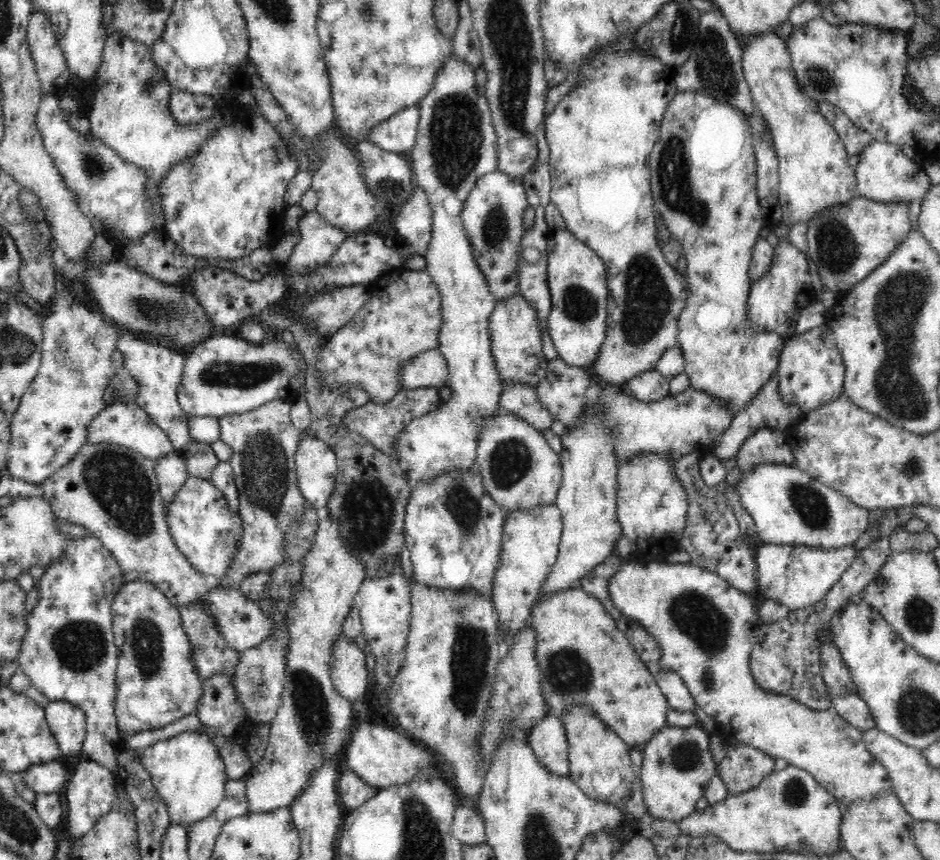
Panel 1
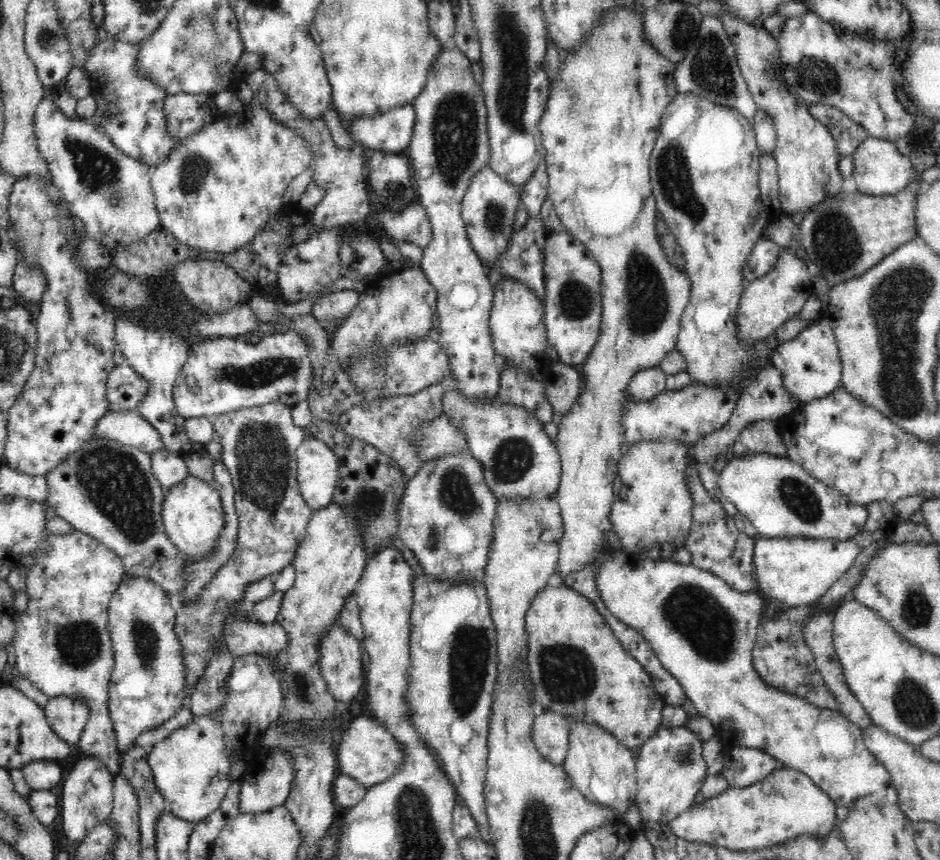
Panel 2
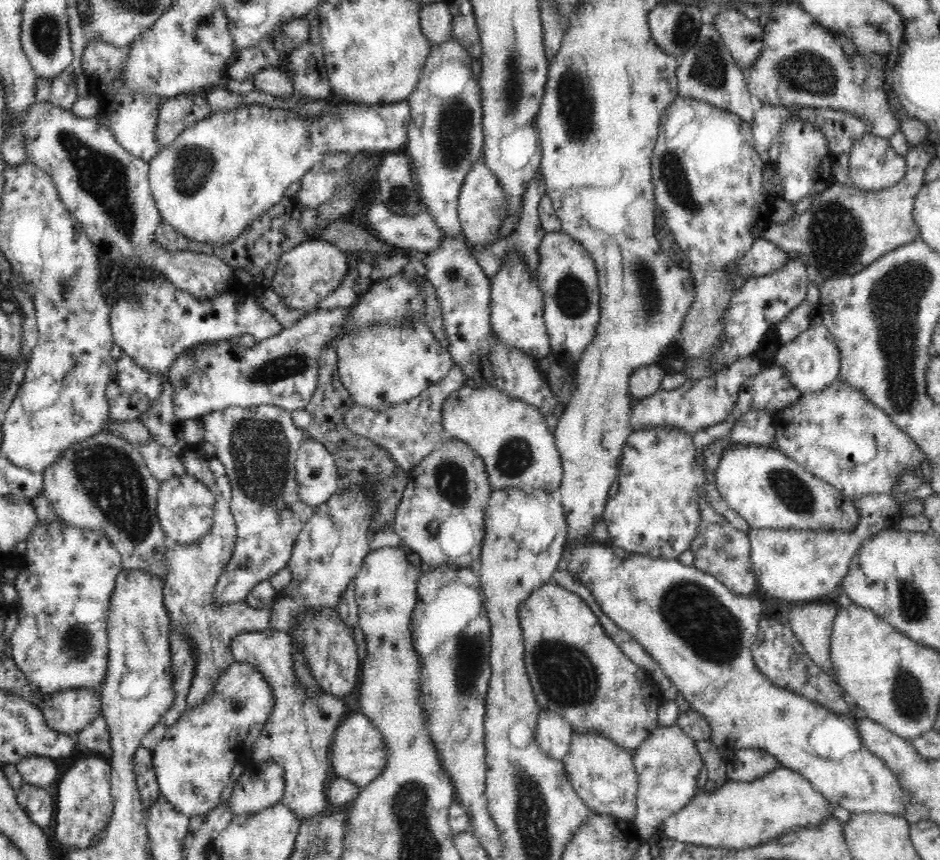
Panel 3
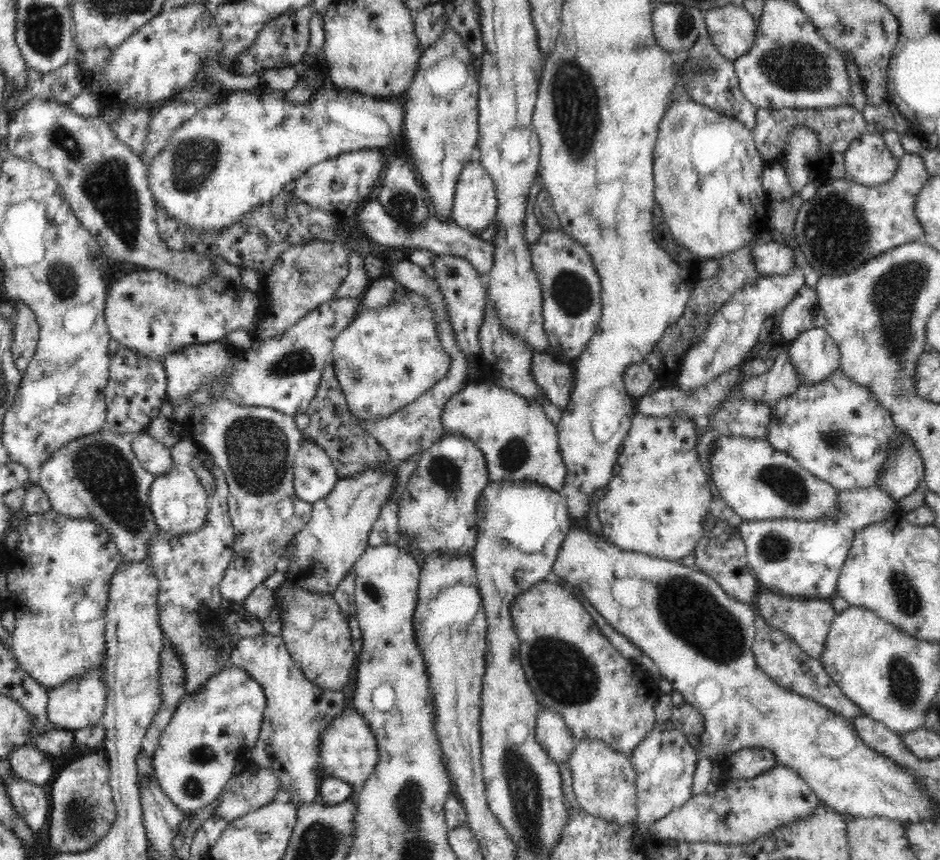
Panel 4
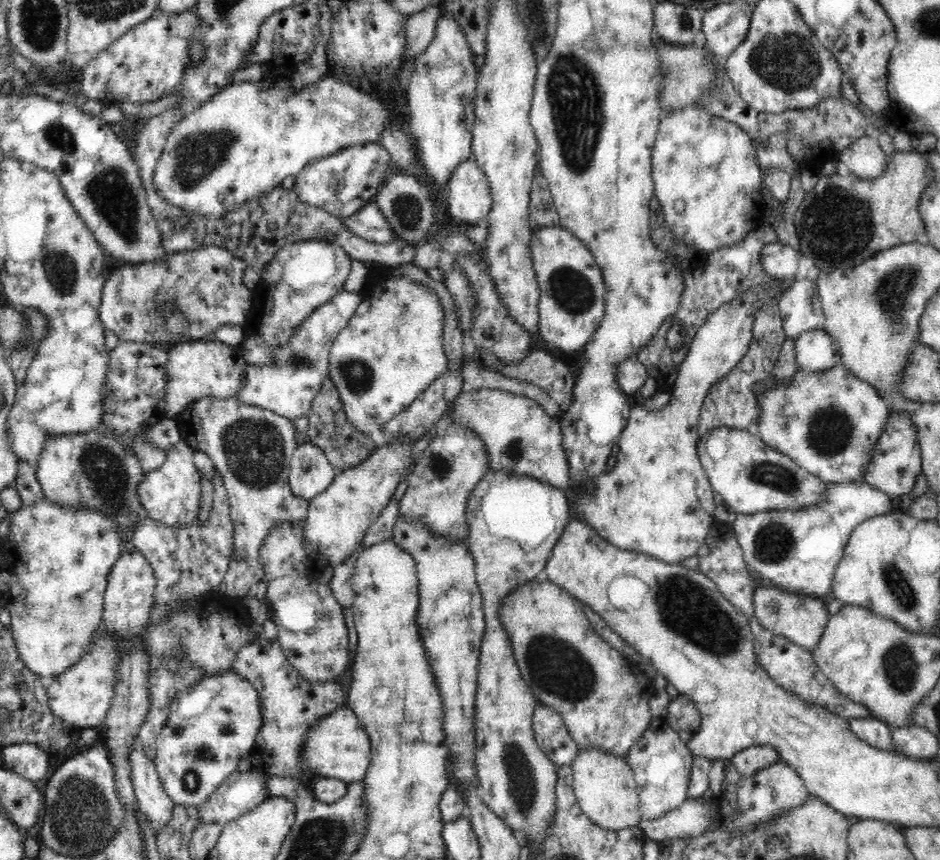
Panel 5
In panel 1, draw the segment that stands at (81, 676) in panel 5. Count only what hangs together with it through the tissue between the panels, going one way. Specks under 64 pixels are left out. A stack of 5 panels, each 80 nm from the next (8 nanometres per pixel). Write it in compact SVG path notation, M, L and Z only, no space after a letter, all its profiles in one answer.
M50 701L45 706L45 717L63 758L84 757L83 744L87 728L84 711L68 701Z

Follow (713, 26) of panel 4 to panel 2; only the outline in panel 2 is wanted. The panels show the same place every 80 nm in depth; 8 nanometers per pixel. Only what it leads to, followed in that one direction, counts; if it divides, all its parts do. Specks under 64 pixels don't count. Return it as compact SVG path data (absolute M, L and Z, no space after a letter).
M728 10L724 11L721 19L726 35L732 41L732 45L734 45L737 52L737 63L744 75L744 79L748 83L757 107L766 111L770 115L770 118L774 119L776 148L773 154L777 162L779 199L783 213L790 215L790 218L796 212L805 212L804 214L806 214L812 206L822 202L826 197L834 196L844 191L842 183L845 179L842 178L840 171L838 171L838 162L842 158L842 154L838 152L837 144L828 127L824 126L809 113L809 105L805 102L802 103L795 94L785 90L781 80L774 80L769 76L770 73L773 73L769 70L771 64L779 57L777 44L775 44L776 39L763 26L746 23L744 19L738 19L738 17L732 15Z

